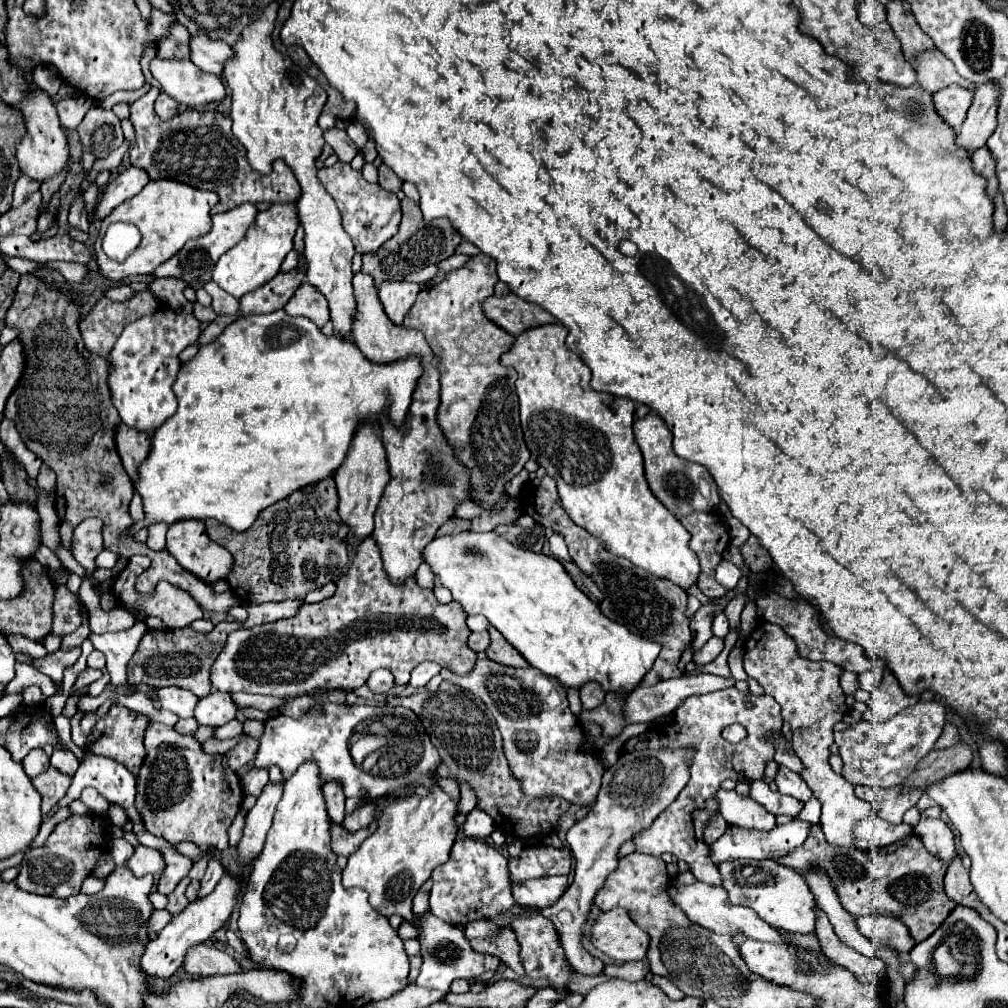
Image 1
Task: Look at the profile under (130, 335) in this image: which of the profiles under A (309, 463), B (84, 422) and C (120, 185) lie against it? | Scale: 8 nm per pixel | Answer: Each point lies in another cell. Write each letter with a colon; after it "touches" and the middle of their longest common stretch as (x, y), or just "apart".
A: touches (176, 400)
B: touches (109, 391)
C: apart

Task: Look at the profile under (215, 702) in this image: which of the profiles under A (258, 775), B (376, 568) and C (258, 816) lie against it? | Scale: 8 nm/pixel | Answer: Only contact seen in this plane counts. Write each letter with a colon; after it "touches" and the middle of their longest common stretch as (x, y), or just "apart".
A: apart
B: touches (221, 691)
C: apart

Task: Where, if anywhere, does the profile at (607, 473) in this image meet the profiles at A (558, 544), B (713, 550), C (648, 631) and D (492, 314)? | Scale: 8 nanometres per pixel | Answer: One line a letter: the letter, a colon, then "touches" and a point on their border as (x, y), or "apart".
A: apart
B: touches (692, 549)
C: touches (605, 544)
D: touches (535, 326)

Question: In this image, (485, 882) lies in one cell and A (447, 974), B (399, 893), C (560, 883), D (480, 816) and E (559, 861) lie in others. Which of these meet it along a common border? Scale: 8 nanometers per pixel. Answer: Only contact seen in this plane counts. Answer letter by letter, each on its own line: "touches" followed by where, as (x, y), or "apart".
A: touches (441, 919)
B: touches (443, 862)
C: touches (511, 892)
D: touches (474, 838)
E: touches (507, 868)

